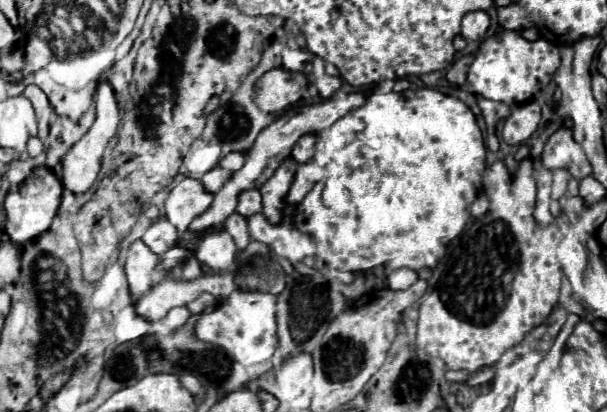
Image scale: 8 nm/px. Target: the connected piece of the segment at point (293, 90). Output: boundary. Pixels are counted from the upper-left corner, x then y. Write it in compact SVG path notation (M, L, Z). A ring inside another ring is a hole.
M272 69L260 77L254 89L254 101L264 113L280 113L296 105L308 81L302 73L292 73L288 69Z

